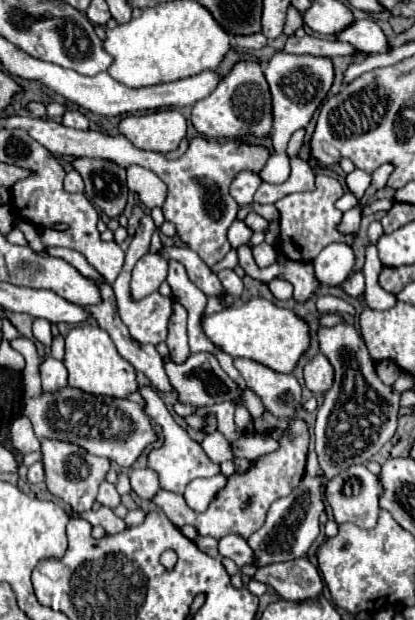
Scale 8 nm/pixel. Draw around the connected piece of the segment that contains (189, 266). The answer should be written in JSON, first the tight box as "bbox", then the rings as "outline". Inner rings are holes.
{"bbox":[158,246,226,296],"outline":[[[162,246],[158,250],[160,256],[170,258],[180,262],[186,272],[188,278],[206,294],[206,296],[218,296],[226,294],[226,290],[222,290],[222,284],[218,282],[218,276],[200,260],[200,256],[196,252],[192,252],[188,246]]]}

